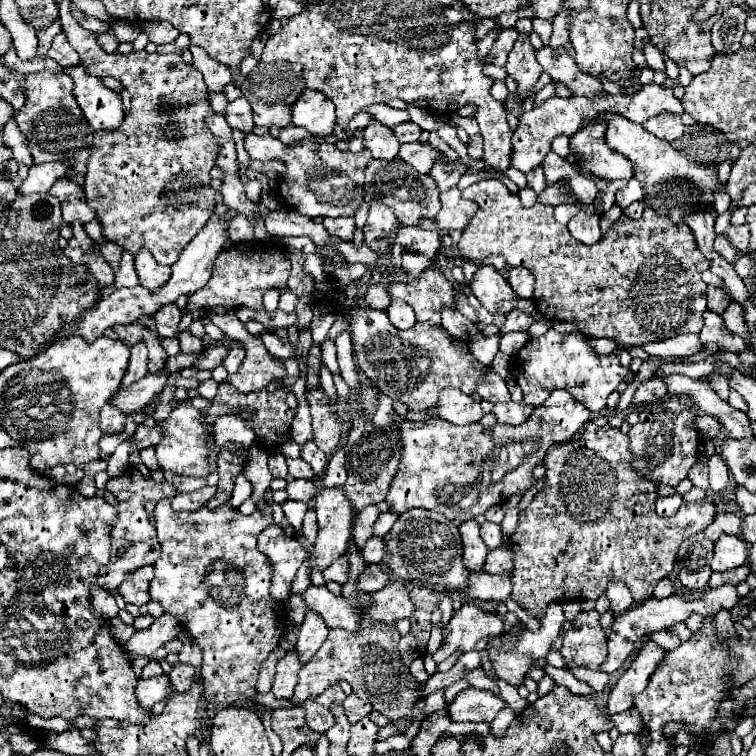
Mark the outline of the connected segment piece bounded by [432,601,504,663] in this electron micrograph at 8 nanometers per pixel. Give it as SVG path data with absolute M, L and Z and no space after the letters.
M466 601L448 623L448 637L444 645L432 656L436 663L442 663L454 651L484 649L488 635L504 631L504 623L492 614L482 611L476 603Z

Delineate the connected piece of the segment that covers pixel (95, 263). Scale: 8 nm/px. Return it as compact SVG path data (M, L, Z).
M80 221L72 223L72 239L64 247L64 255L72 261L82 261L88 273L94 275L98 287L108 287L114 283L114 271L102 257L100 245L86 235L84 225Z

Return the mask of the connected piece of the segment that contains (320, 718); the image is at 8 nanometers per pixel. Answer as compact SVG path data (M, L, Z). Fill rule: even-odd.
M308 699L300 707L304 707L304 711L306 711L306 723L308 723L310 729L324 733L334 725L332 713L326 707L322 707L316 699Z

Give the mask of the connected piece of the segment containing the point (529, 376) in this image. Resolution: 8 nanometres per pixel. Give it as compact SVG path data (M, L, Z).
M548 329L542 337L530 339L516 355L512 377L524 393L524 403L538 407L554 389L566 389L576 401L580 401L594 415L606 407L608 395L618 387L620 381L632 381L632 371L624 369L618 355L598 355L590 339L580 331L556 333Z

